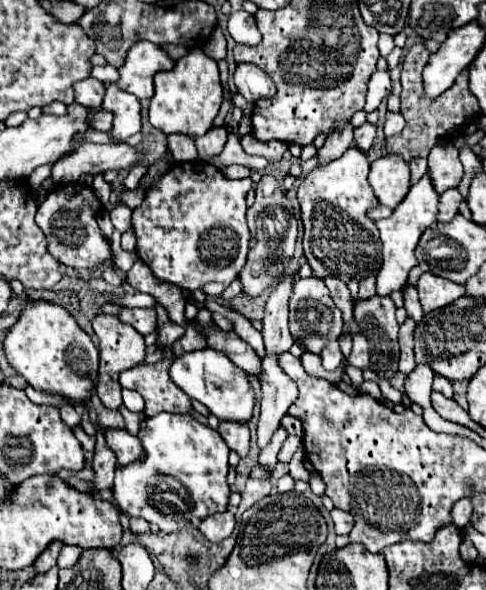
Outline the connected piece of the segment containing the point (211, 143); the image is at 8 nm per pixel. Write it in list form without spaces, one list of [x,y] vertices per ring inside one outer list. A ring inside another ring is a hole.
[[[213,127],[213,129],[209,129],[205,135],[201,135],[201,137],[195,139],[195,145],[197,145],[197,151],[199,151],[199,159],[203,159],[203,161],[209,163],[209,159],[217,157],[223,151],[225,143],[227,143],[227,131],[225,131],[225,127],[219,127],[219,129]]]

